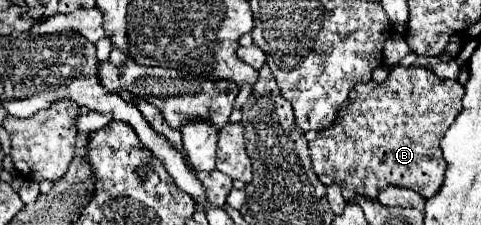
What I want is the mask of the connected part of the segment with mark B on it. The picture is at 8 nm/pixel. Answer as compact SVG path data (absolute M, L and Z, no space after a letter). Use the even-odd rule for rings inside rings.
M395 67L381 85L359 83L339 109L335 123L309 143L313 169L321 183L339 185L375 199L383 187L407 187L429 199L443 183L445 159L439 147L443 133L461 111L465 87L441 79L431 69Z

